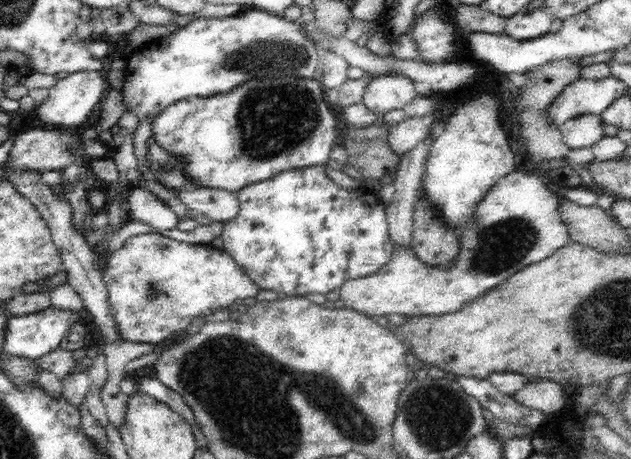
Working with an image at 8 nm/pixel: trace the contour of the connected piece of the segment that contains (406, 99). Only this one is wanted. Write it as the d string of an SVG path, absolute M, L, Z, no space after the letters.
M386 74L367 81L362 102L370 111L383 116L388 111L403 109L416 96L414 81L408 76Z

